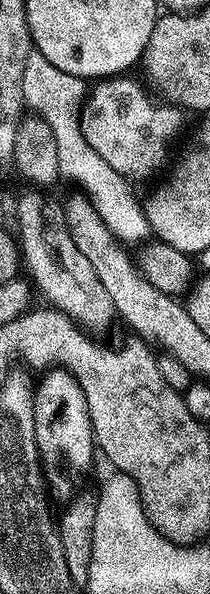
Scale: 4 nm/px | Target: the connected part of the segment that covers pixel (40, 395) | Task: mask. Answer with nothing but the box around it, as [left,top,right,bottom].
[34,367,94,489]

